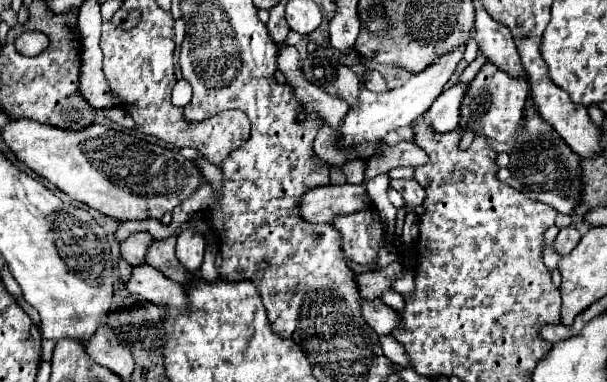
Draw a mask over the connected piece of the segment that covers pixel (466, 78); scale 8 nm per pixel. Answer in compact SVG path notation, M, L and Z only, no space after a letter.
M479 52L477 54L477 58L465 68L465 72L461 74L461 78L459 78L459 82L471 82L475 76L477 76L477 72L481 70L481 66L487 62L487 58L485 58L485 54L483 52Z

